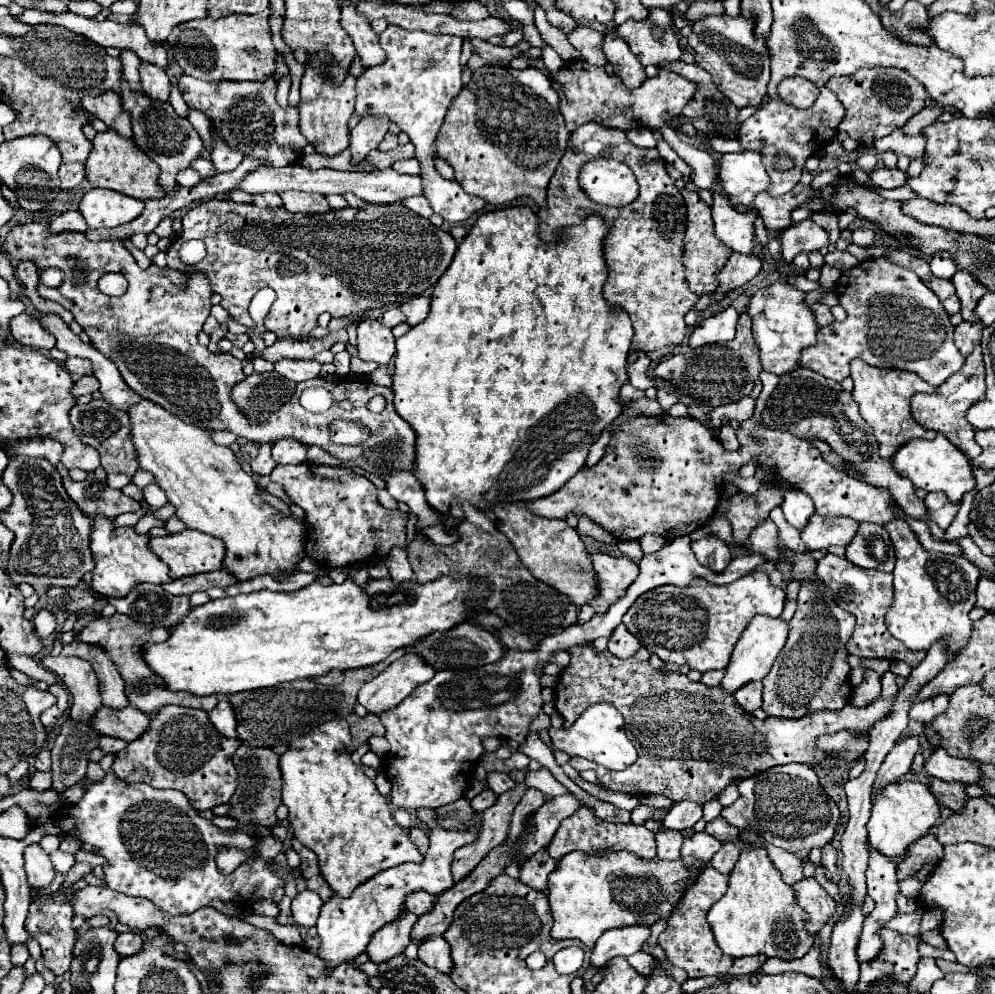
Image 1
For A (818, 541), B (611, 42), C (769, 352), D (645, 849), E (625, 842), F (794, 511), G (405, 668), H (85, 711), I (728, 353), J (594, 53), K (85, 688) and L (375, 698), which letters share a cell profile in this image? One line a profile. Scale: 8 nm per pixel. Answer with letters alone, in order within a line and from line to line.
A
B
C
D E
F
G L
H K
I
J

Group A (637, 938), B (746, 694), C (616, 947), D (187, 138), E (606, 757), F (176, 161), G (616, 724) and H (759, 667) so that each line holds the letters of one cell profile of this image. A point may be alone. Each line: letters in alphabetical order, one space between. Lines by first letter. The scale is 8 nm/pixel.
A C
B
D F
E G
H

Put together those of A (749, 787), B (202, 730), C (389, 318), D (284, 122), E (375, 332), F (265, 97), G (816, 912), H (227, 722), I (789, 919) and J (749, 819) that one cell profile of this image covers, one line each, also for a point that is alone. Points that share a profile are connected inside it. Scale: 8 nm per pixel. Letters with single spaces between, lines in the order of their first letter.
A J
B
C
D F
E
G
H
I

